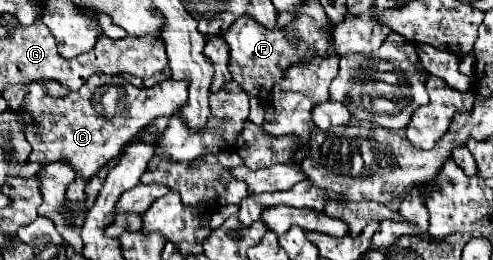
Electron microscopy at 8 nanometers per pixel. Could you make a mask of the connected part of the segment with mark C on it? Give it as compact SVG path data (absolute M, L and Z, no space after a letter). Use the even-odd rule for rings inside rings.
M92 75L76 93L54 97L42 83L30 83L30 91L18 109L24 123L24 137L32 145L30 161L44 167L46 163L54 163L54 159L66 159L78 171L78 179L66 191L66 205L76 215L84 207L84 185L90 175L116 157L122 145L152 119L176 115L188 101L188 85L188 81L170 81L150 89L138 89L118 75Z

